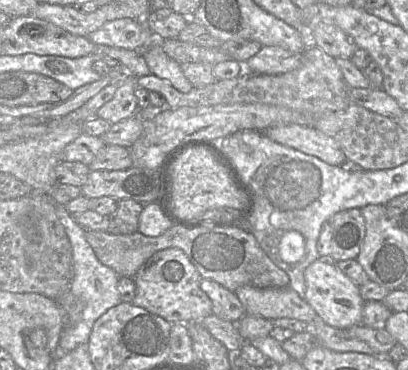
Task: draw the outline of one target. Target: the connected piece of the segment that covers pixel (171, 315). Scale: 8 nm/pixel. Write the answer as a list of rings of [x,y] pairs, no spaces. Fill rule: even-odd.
[[[167,248],[157,251],[133,277],[135,295],[131,303],[170,323],[200,322],[212,314],[212,302],[200,288],[201,279],[195,266],[181,249]]]

